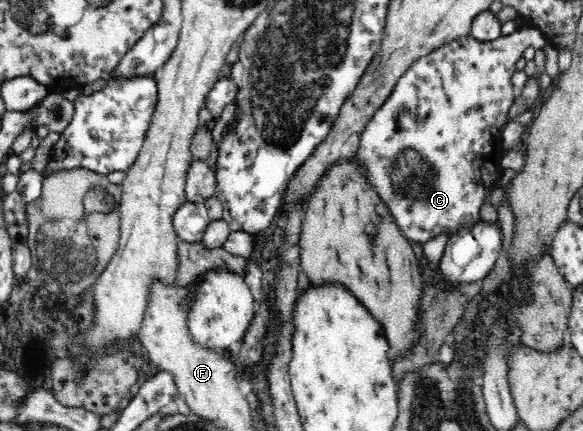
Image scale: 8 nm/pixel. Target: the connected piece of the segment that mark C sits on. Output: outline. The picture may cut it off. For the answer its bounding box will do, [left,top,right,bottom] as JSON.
[355,27,548,247]

